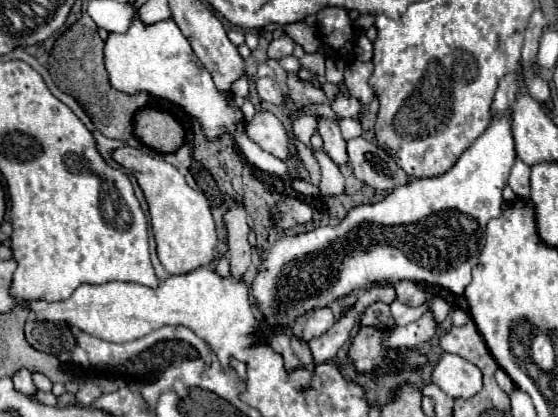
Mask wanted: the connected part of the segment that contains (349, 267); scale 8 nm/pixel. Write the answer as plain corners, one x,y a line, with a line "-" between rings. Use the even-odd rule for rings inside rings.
499,114
493,118
491,126
461,154
461,158
453,164
453,168
449,168
445,174
439,174
439,176
433,176
433,178
419,178
419,180
411,180
407,182
405,186
399,186
395,190
391,190
383,200
379,202
373,202
373,204
359,204
355,208
351,208
345,218
337,224
337,226
319,226
315,230
309,230
309,232
303,232
303,234
297,234
297,236
287,236
287,238
279,238
275,240
273,246
267,246
267,248
261,248
257,244
253,244
253,248
257,248
259,252
259,258
261,258
261,264
259,264
259,272
251,284
251,296
253,300
257,302
257,318
259,318
259,330
257,330
257,338
261,340
261,344
269,344
269,334
267,330
273,330
273,328
285,328
285,326
293,326
293,322
297,318
301,318
303,314
307,314
309,310
315,310
315,308
325,308
325,306
331,306
335,300
339,298
345,298
347,294
355,292
355,290
363,290
371,284
379,284
379,282
387,282
387,284
395,284
403,278
407,280
415,280
415,282
423,282
423,284
431,284
431,286
443,286
447,290
453,290
453,294
463,294
463,290
467,288
467,284
471,282
471,268
477,264
477,258
479,258
479,252
483,248
483,240
485,240
485,228
487,228
487,222
491,218
499,218
501,216
501,210
503,210
503,188
507,184
507,176
511,172
511,164
515,164
515,142
513,142
513,132
511,132
511,114

